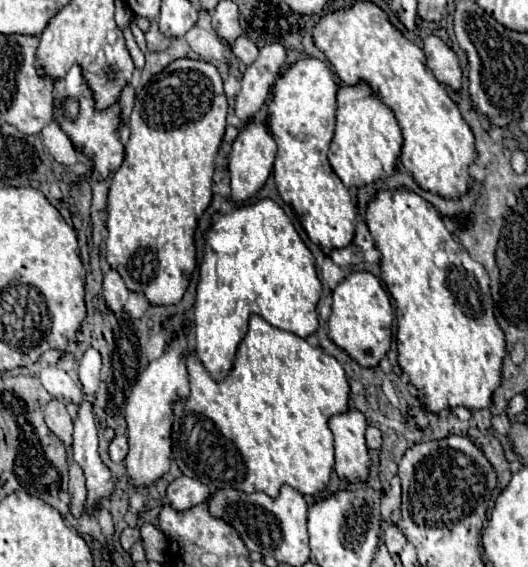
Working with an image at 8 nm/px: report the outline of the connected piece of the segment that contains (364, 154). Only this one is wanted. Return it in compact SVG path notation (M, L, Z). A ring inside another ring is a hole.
M358 82L354 86L338 86L338 110L336 110L336 130L330 144L328 160L346 186L362 186L378 178L390 176L400 156L402 134L394 118L394 112L374 94L368 82Z

